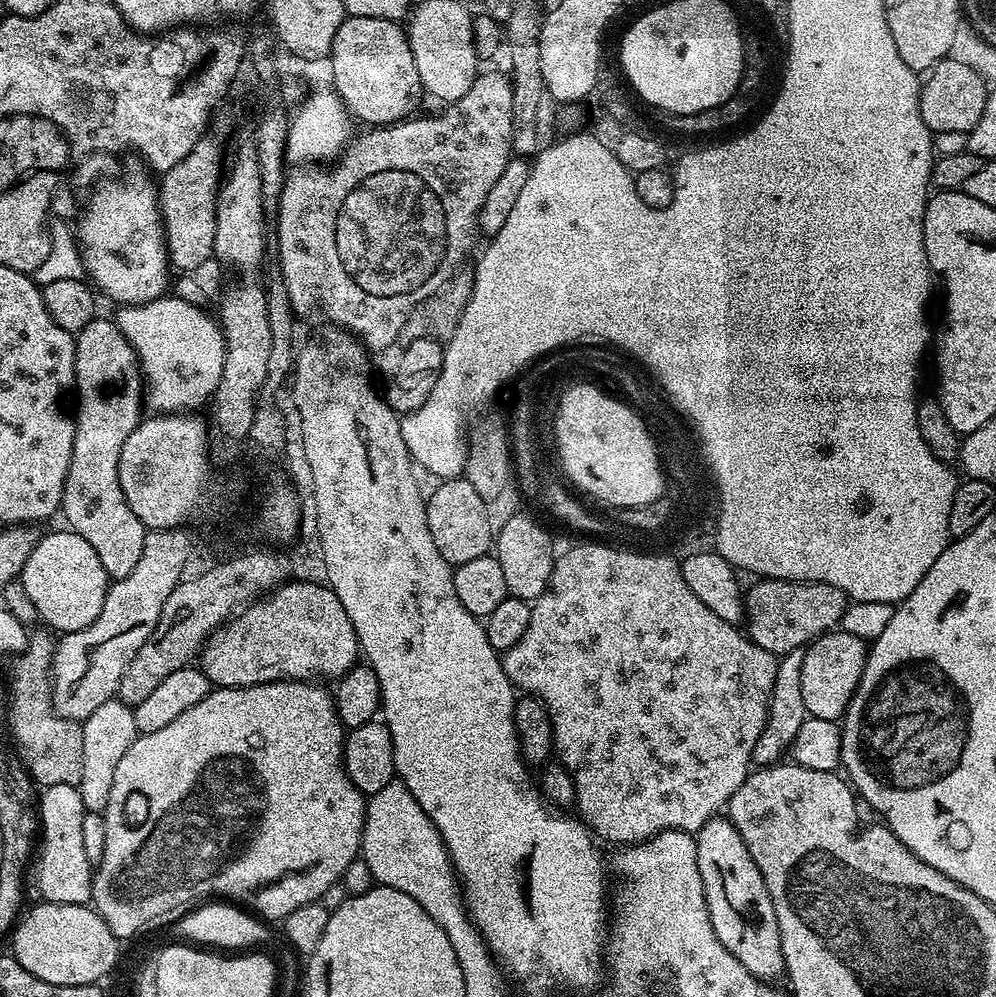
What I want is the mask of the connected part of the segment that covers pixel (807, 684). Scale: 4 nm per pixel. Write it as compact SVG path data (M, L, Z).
M833 630L816 637L811 644L804 648L804 661L802 662L802 702L806 702L806 710L809 716L826 718L839 721L856 692L858 682L862 678L862 670L866 666L869 645L863 639L854 634L841 630Z

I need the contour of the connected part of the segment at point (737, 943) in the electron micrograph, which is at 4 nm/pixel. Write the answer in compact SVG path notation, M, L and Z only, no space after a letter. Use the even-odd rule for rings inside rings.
M717 814L694 835L706 910L710 910L710 926L714 926L718 942L722 942L722 946L759 980L779 981L785 971L774 902L754 858L750 858L750 850L746 850L746 842L742 842L742 834L738 834L727 815Z

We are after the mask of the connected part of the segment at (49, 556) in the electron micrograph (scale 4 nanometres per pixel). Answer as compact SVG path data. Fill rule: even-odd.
M63 531L41 535L30 558L26 558L22 573L26 594L30 594L30 602L34 602L37 617L45 620L49 629L57 628L60 634L90 626L90 622L98 618L110 587L108 575L106 570L102 570L102 562L98 562L94 546L90 546L90 542L77 532Z

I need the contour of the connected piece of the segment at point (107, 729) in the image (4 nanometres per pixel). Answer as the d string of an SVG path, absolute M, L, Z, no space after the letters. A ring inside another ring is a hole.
M113 698L102 702L102 706L98 706L98 710L94 710L94 714L90 714L82 722L84 725L84 733L82 734L82 782L78 787L82 794L85 809L89 812L103 813L106 802L110 802L110 786L114 786L114 770L118 766L122 754L126 754L126 750L130 750L130 746L137 738L138 733L132 710L133 705L123 704L118 698Z

